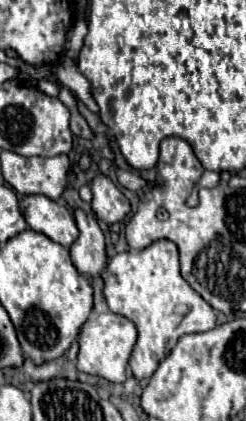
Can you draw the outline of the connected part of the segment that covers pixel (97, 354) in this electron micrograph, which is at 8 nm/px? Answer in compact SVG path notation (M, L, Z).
M105 312L105 314L93 314L81 328L79 334L79 372L101 376L109 382L125 382L127 374L127 360L131 356L131 350L137 342L137 328L131 320L127 320L121 314Z

